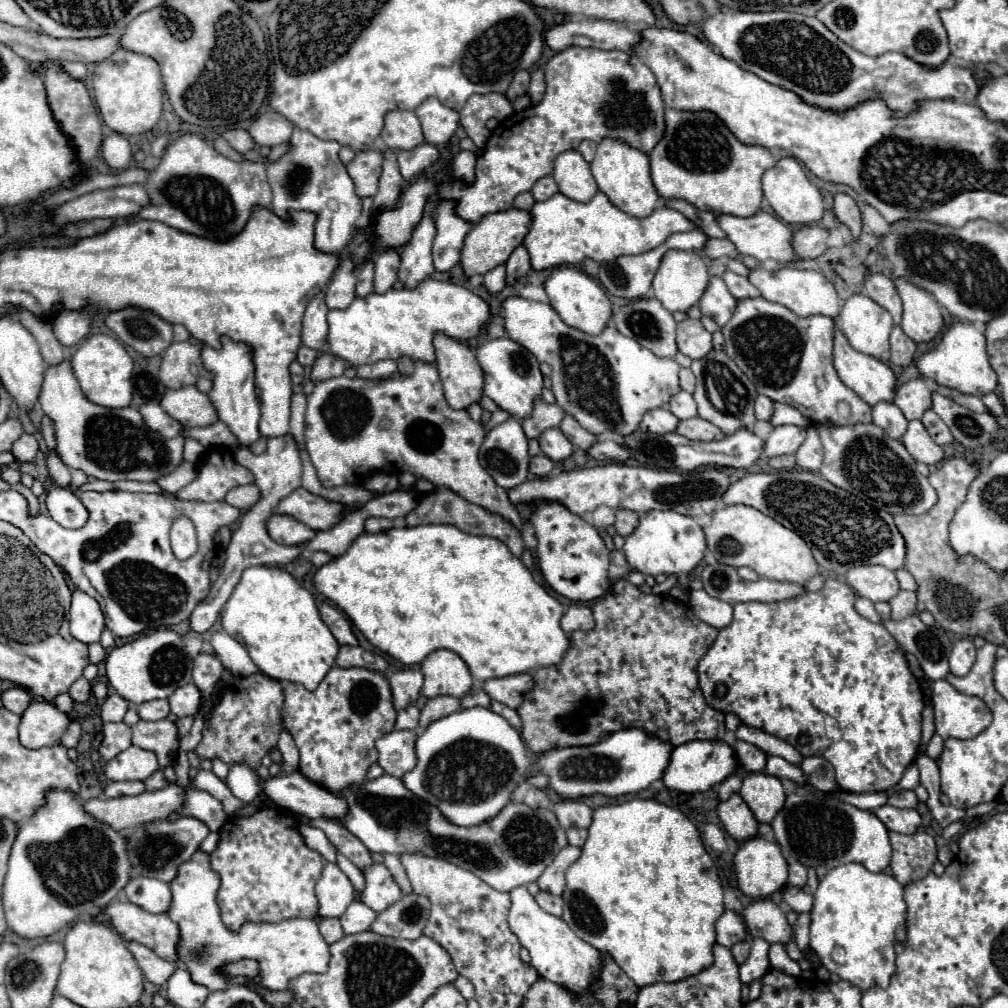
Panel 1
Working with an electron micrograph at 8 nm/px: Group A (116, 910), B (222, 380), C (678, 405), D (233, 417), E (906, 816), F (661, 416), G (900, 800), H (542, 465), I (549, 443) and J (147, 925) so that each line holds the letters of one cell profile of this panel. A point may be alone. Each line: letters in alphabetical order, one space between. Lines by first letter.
A J
B D
C
E
F
G
H
I

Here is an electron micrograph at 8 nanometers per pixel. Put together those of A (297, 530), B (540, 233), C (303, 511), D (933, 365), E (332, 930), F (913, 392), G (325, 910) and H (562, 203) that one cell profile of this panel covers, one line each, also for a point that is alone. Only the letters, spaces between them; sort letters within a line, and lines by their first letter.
A
B H
C
D
E
F
G

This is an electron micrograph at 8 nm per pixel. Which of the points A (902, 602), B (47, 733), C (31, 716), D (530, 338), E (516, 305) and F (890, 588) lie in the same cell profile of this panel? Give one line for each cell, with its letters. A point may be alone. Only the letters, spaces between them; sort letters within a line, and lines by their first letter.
A
B C
D E
F

